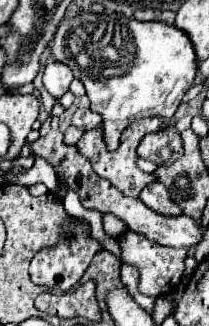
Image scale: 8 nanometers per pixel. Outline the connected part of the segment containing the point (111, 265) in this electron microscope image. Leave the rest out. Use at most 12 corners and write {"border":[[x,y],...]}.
{"border":[[108,250],[100,252],[84,272],[82,282],[94,280],[100,292],[124,288],[120,262]]}

